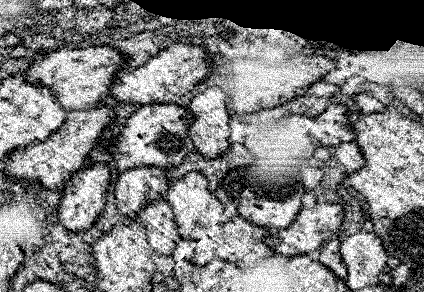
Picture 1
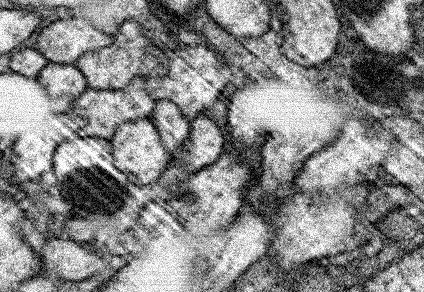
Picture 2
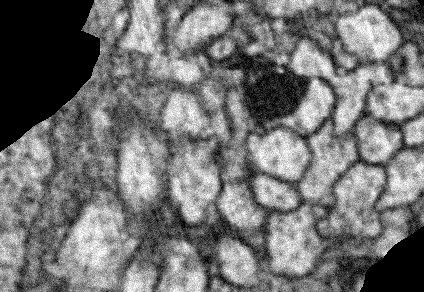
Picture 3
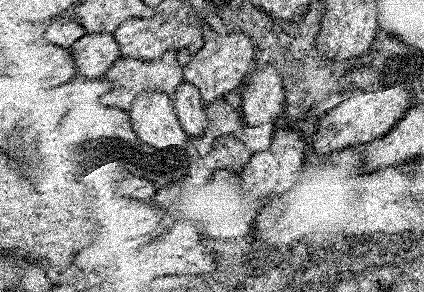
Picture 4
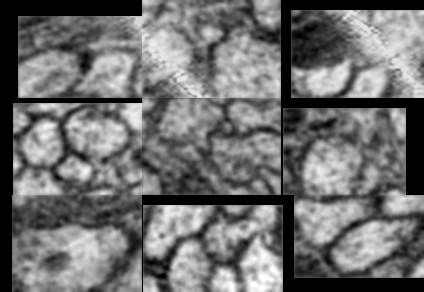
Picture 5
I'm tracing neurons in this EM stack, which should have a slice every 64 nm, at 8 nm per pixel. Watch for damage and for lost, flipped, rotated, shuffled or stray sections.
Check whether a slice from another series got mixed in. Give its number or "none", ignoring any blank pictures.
none

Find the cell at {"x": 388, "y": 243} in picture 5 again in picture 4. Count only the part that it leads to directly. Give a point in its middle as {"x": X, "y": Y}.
{"x": 368, "y": 115}

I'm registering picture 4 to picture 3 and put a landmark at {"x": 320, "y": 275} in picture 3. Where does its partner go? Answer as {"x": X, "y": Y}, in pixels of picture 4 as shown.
{"x": 237, "y": 20}

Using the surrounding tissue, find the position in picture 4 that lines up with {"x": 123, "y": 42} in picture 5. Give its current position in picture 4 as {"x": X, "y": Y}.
{"x": 217, "y": 247}

